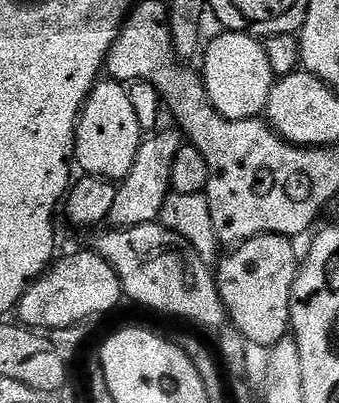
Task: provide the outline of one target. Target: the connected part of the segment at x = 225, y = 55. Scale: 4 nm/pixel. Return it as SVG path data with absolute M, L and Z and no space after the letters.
M223 31L206 48L206 61L200 75L206 81L206 93L212 106L226 120L253 120L266 111L276 77L268 62L268 54L261 39L244 32Z

